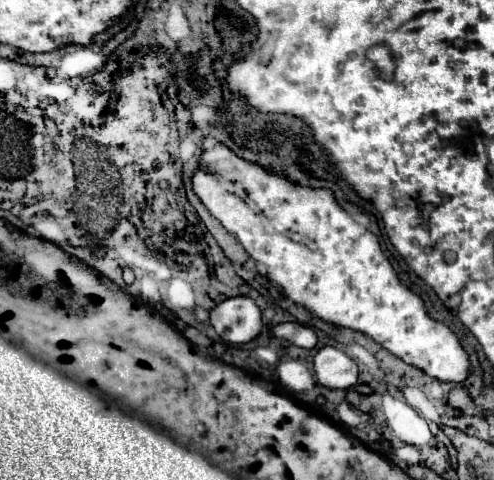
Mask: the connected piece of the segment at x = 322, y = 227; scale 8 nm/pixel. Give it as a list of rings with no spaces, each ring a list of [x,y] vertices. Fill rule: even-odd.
[[[210,137],[204,139],[198,169],[190,181],[194,193],[210,211],[210,215],[216,217],[224,229],[238,239],[238,243],[258,263],[266,277],[296,305],[308,309],[314,317],[326,323],[348,327],[372,337],[378,345],[402,359],[406,365],[412,365],[442,383],[462,383],[468,379],[470,357],[464,351],[460,339],[448,325],[434,321],[426,313],[424,301],[414,291],[410,291],[392,269],[390,261],[380,249],[378,237],[372,231],[360,227],[350,217],[350,213],[338,205],[330,189],[298,185],[282,173],[238,157],[230,147]]]

